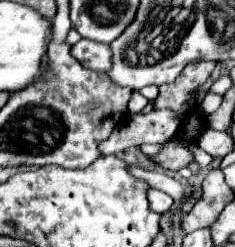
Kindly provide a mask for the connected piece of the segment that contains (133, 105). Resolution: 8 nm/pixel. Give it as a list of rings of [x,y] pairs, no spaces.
[[[134,91],[132,97],[130,97],[130,101],[128,101],[128,111],[130,113],[142,113],[146,105],[148,105],[148,101],[138,91]]]

